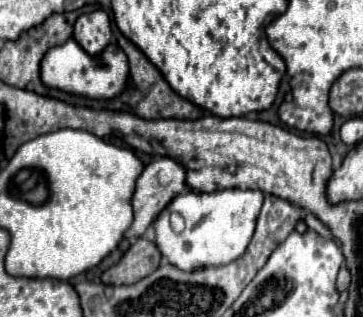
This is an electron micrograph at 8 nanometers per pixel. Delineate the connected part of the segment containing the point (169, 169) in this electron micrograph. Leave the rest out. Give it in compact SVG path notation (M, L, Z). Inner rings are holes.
M158 158L154 162L150 162L144 172L140 174L140 178L136 180L136 190L132 196L132 208L134 208L134 222L132 226L126 230L124 238L140 238L144 234L144 230L158 218L158 214L172 202L174 196L182 194L186 190L186 182L184 182L186 170L174 162L172 158Z

